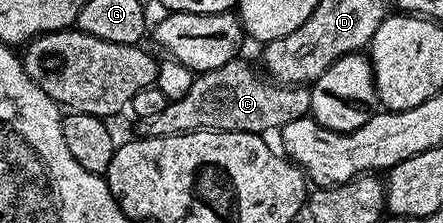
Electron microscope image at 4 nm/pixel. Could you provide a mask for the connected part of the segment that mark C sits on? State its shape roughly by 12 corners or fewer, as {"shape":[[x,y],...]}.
{"shape":[[237,57],[138,119],[138,137],[266,135],[310,115],[289,86]]}

